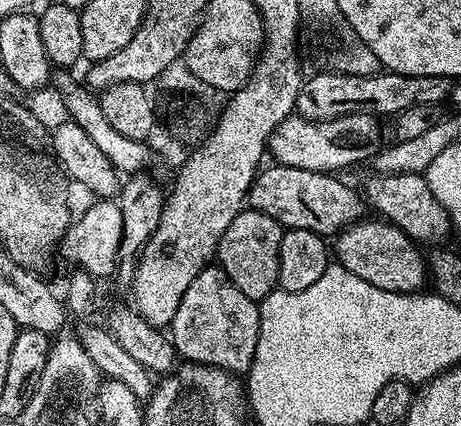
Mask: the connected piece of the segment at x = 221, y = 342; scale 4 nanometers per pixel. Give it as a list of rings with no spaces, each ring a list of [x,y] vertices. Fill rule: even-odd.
[[[206,267],[192,280],[190,287],[186,287],[186,295],[182,295],[182,303],[178,303],[178,312],[170,326],[170,340],[185,362],[212,365],[233,375],[244,375],[258,347],[259,326],[259,304],[242,295],[223,269]]]

